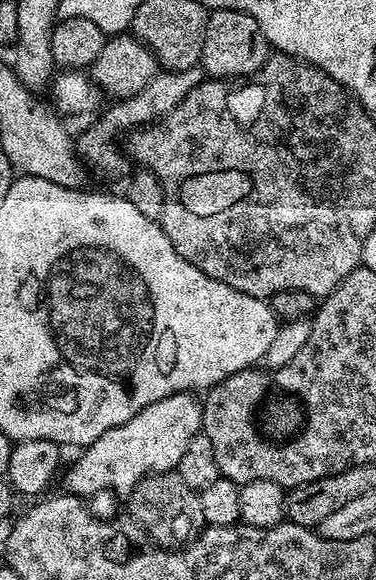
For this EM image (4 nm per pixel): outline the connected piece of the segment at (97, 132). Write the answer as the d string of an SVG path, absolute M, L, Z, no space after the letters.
M200 66L181 72L157 71L155 78L146 82L146 87L138 90L138 94L134 94L126 100L109 103L109 108L103 109L104 117L94 121L81 136L75 137L76 153L80 155L81 160L91 171L93 168L94 171L101 172L104 176L122 175L121 177L123 177L126 156L121 145L120 148L116 145L116 139L119 138L120 132L122 136L129 130L142 128L145 124L151 124L166 114L170 114L170 110L174 110L174 106L178 106L178 102L182 102L182 98L186 98L186 94L190 94L190 90L194 90L194 86L198 86L205 79L206 73Z

